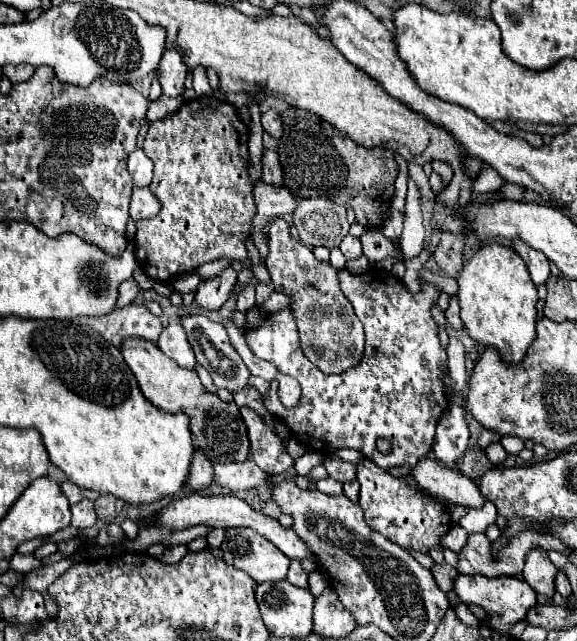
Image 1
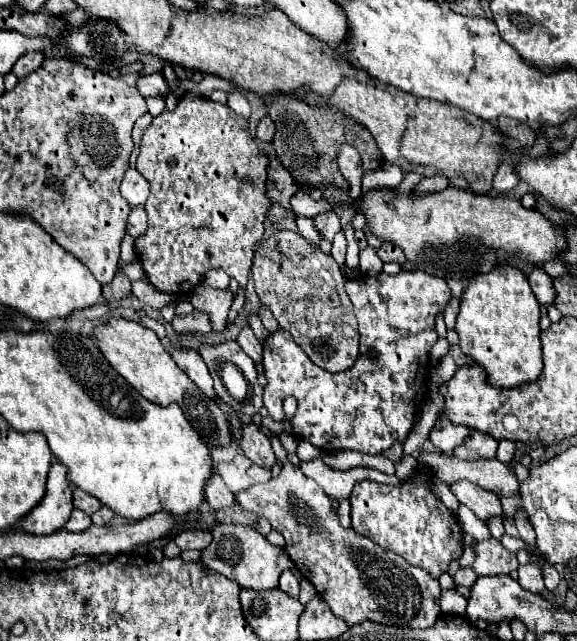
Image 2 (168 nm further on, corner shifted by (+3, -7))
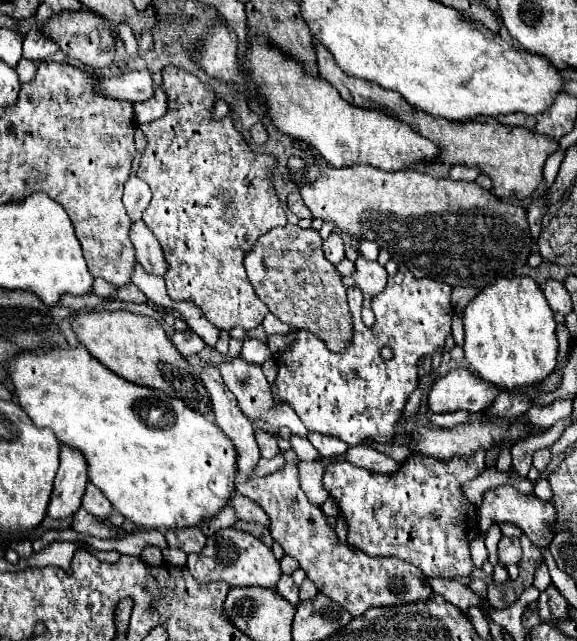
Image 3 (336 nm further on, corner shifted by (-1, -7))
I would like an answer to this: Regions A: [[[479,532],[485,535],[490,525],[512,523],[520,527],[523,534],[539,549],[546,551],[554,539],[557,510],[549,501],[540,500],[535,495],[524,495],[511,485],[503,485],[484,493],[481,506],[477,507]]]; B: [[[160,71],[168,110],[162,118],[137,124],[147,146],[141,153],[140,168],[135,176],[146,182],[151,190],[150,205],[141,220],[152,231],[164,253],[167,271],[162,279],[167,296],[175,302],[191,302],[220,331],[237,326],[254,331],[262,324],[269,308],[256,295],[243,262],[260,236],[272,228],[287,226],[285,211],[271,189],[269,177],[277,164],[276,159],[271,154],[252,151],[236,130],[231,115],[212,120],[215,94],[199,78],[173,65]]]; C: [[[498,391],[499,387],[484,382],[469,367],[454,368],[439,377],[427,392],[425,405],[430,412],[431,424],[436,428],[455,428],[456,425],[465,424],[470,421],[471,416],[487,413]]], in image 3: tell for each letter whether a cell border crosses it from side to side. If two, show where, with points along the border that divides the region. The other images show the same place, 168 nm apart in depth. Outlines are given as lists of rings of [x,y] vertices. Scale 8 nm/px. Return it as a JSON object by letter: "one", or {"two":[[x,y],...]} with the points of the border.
{"A":"one","B":"one","C":{"two":[[430,413],[463,409],[472,415]]}}

